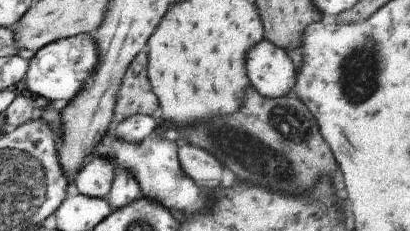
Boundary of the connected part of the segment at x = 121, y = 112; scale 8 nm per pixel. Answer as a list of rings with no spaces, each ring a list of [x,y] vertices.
[[[140,52],[126,70],[113,111],[113,125],[138,114],[152,116],[159,108],[159,99],[147,76],[148,61],[148,53]]]

